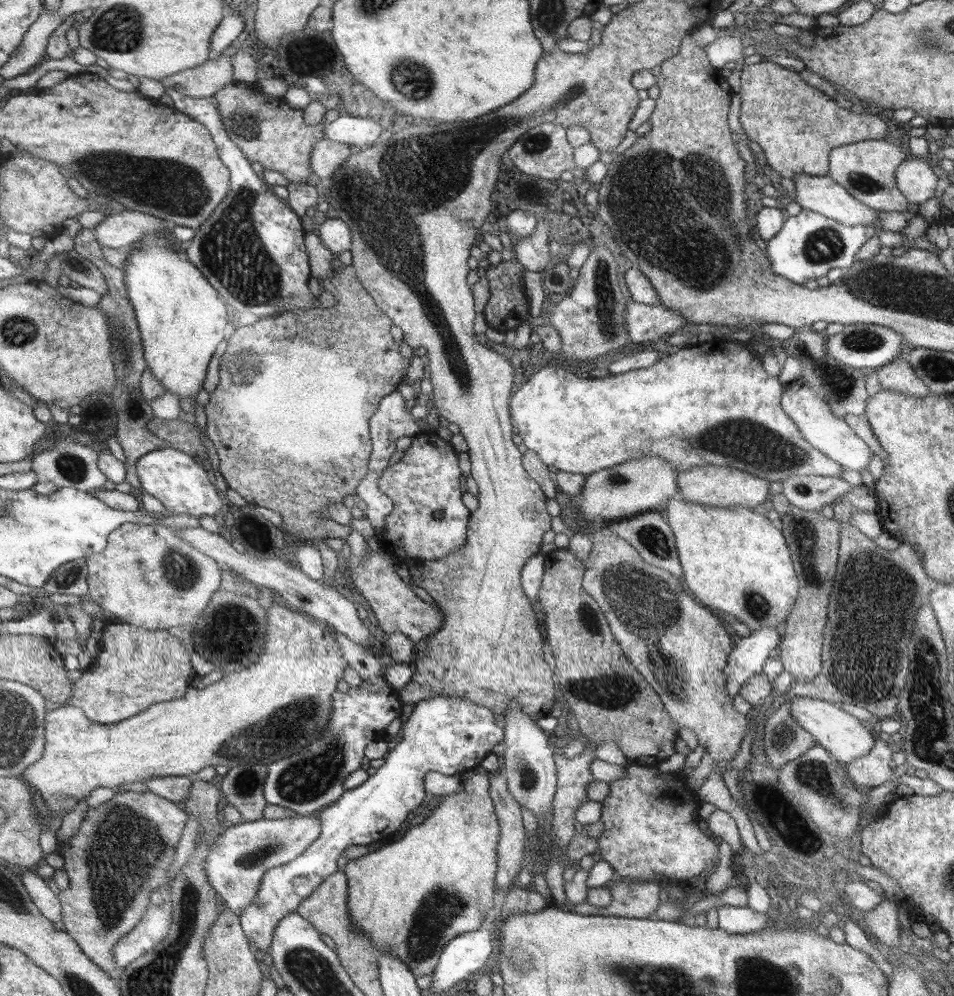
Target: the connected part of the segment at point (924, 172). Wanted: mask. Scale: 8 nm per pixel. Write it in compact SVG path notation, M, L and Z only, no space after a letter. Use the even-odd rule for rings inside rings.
M904 160L897 166L895 177L896 186L908 202L919 205L934 196L937 177L926 160Z

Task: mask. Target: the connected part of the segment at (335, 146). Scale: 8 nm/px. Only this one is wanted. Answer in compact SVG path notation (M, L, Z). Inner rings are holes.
M321 138L312 149L311 168L313 174L321 178L331 178L337 167L350 156L347 145Z

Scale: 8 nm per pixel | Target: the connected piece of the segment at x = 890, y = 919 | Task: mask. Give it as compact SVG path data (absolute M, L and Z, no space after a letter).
M885 898L862 916L867 926L865 933L899 951L897 907L893 901Z

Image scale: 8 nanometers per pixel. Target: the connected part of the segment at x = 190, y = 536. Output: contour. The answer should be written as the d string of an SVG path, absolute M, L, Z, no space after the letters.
M200 527L183 529L172 528L172 530L174 530L176 536L188 542L189 546L210 556L213 560L217 560L217 563L221 562L221 565L225 568L227 567L230 572L235 571L236 574L247 579L258 588L270 588L275 595L283 598L292 608L297 608L302 612L306 612L308 615L312 616L313 619L316 619L317 622L320 621L327 624L327 626L333 628L337 633L344 635L365 648L369 632L360 622L353 601L348 595L337 590L333 585L323 586L320 581L309 578L301 569L293 568L293 566L289 566L287 562L283 562L282 558L281 560L279 560L279 558L273 558L273 560L259 560L259 558L255 558L251 553L239 554L239 552L236 552L223 537L219 536L217 533L209 533L207 530L201 529Z

